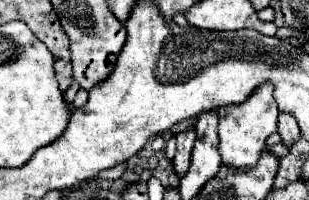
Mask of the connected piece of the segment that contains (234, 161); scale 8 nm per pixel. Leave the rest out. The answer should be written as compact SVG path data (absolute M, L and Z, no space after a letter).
M264 84L262 88L258 88L258 92L254 92L254 96L250 96L250 100L242 104L230 104L222 110L218 126L218 136L220 136L218 150L224 166L236 170L256 166L260 154L266 148L266 138L274 134L278 128L278 108L274 104L272 90L274 88L270 88L270 84Z

